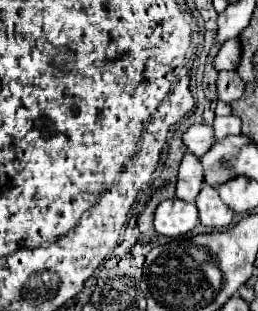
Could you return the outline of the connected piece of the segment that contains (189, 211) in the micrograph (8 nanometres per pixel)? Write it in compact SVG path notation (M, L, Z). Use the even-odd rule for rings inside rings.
M178 198L164 200L156 208L154 228L158 234L176 238L188 234L198 224L198 210L196 204L182 202Z

